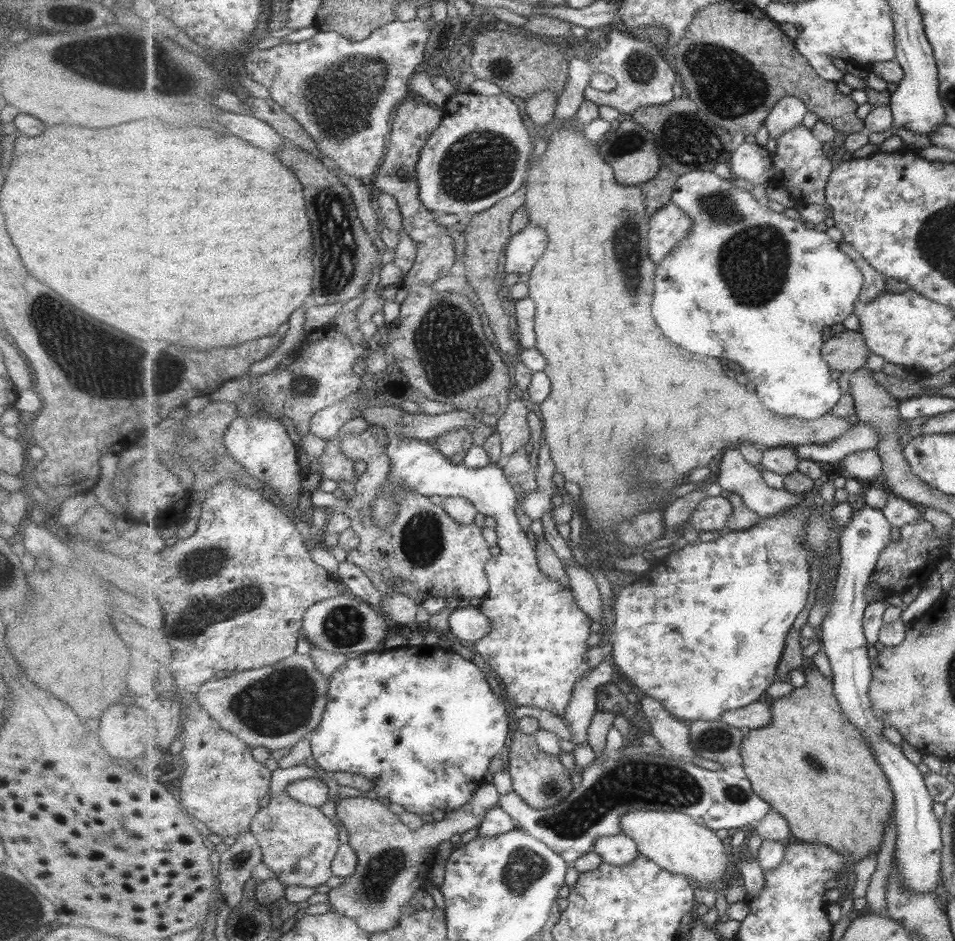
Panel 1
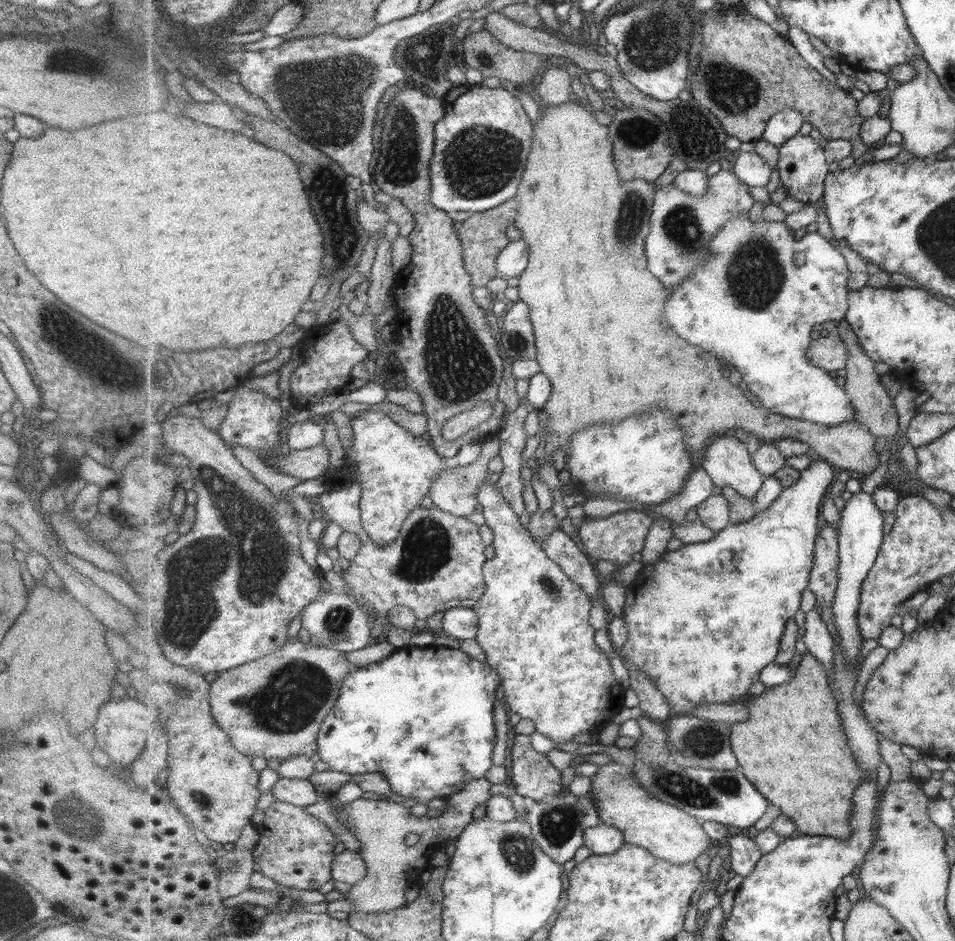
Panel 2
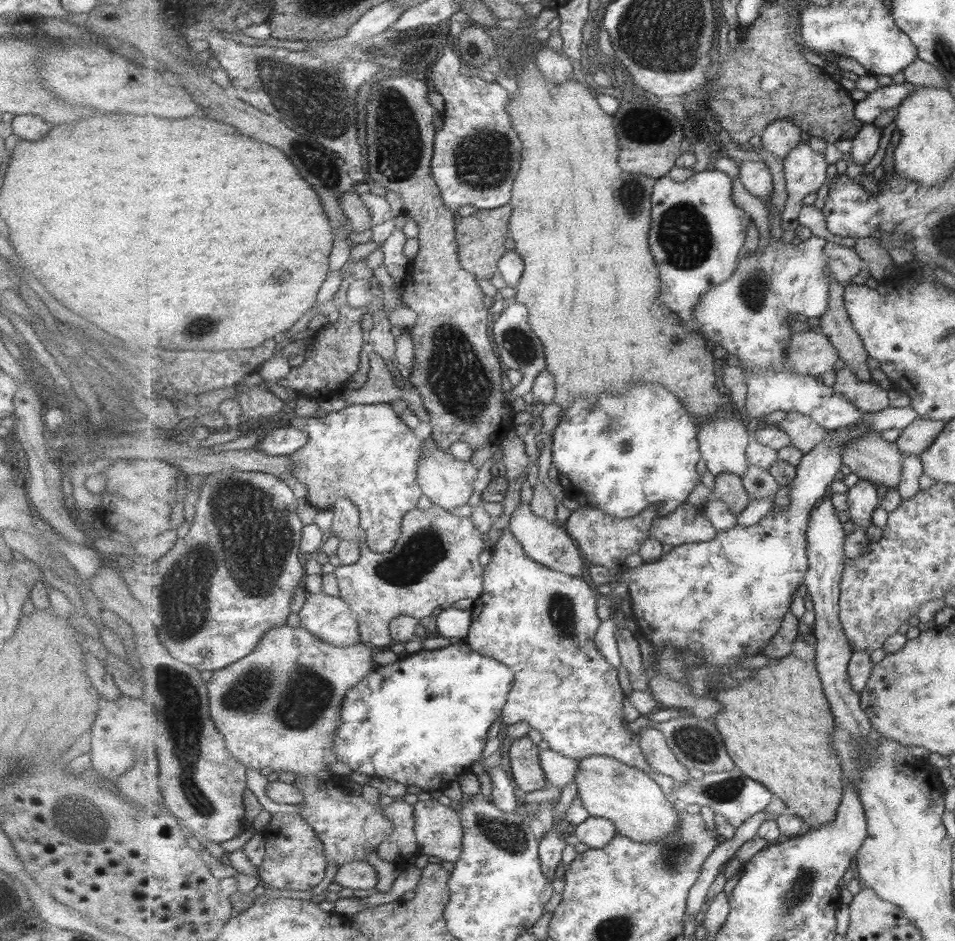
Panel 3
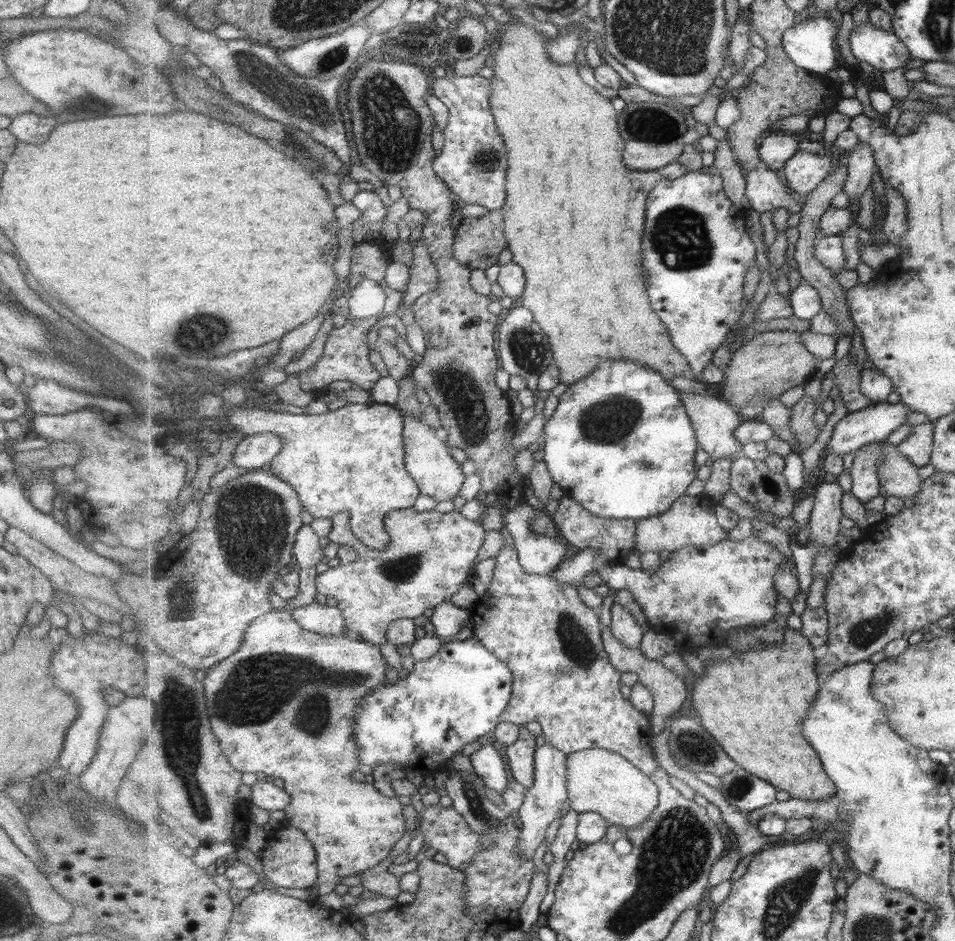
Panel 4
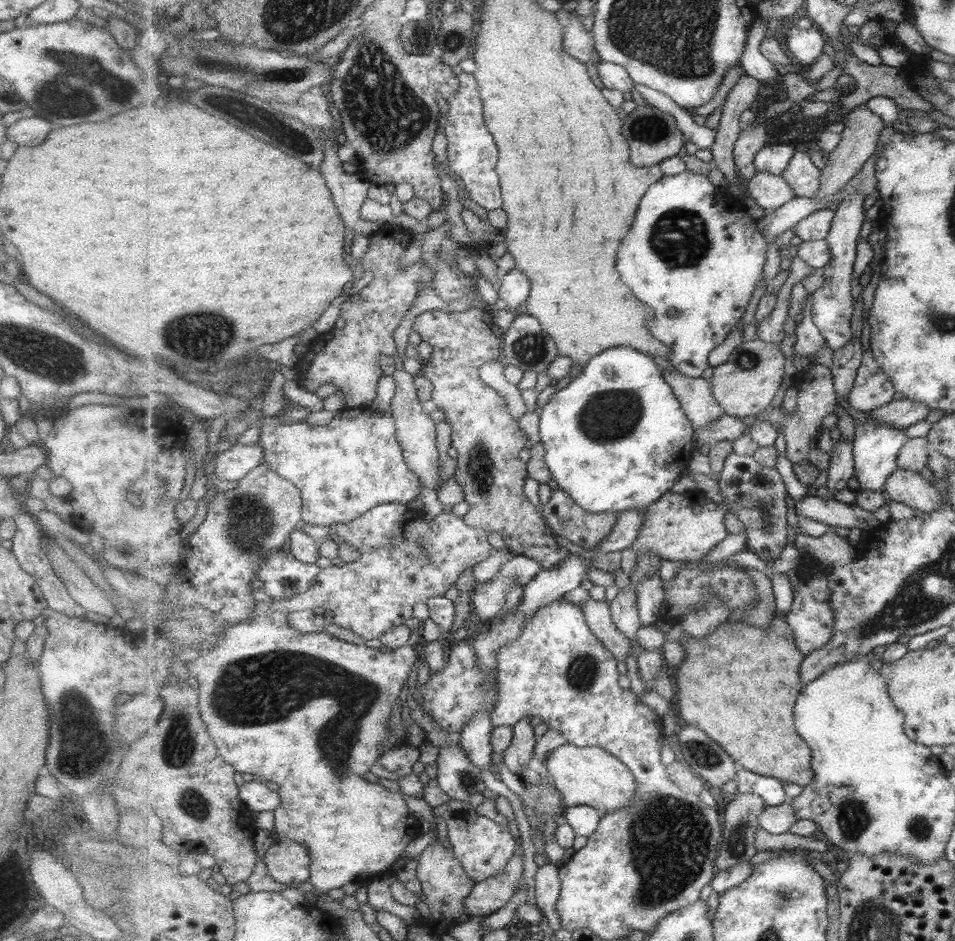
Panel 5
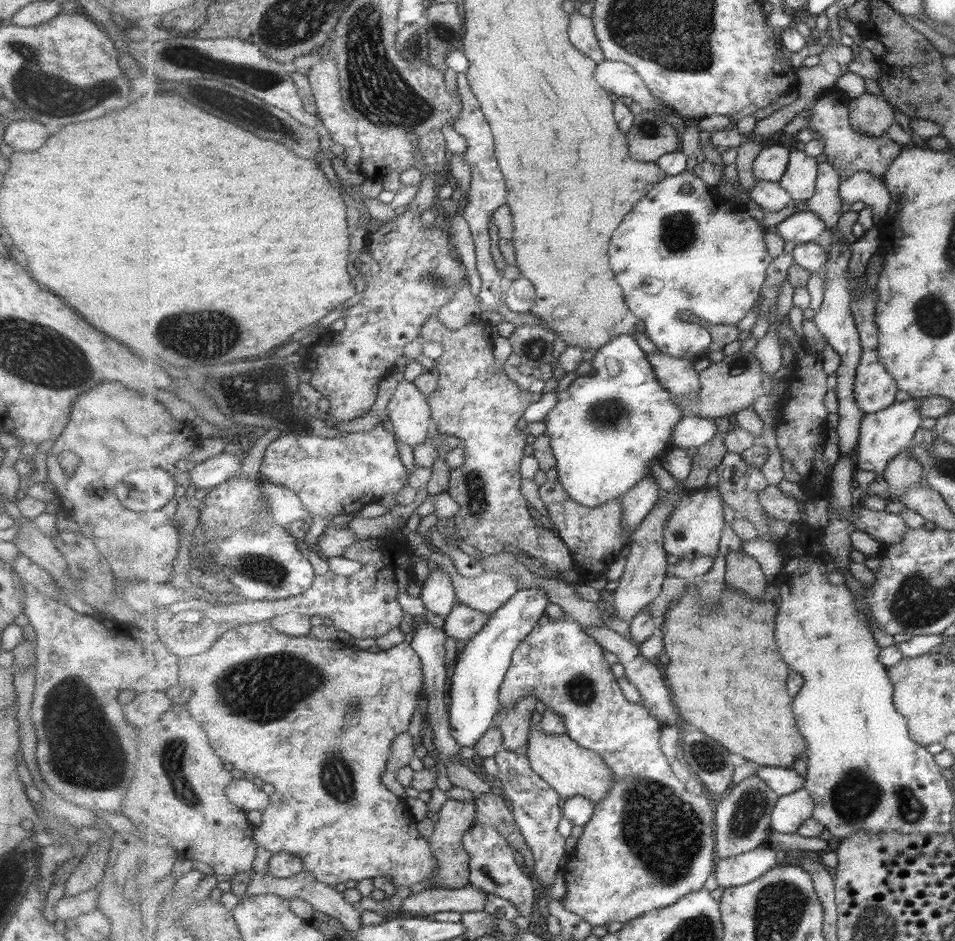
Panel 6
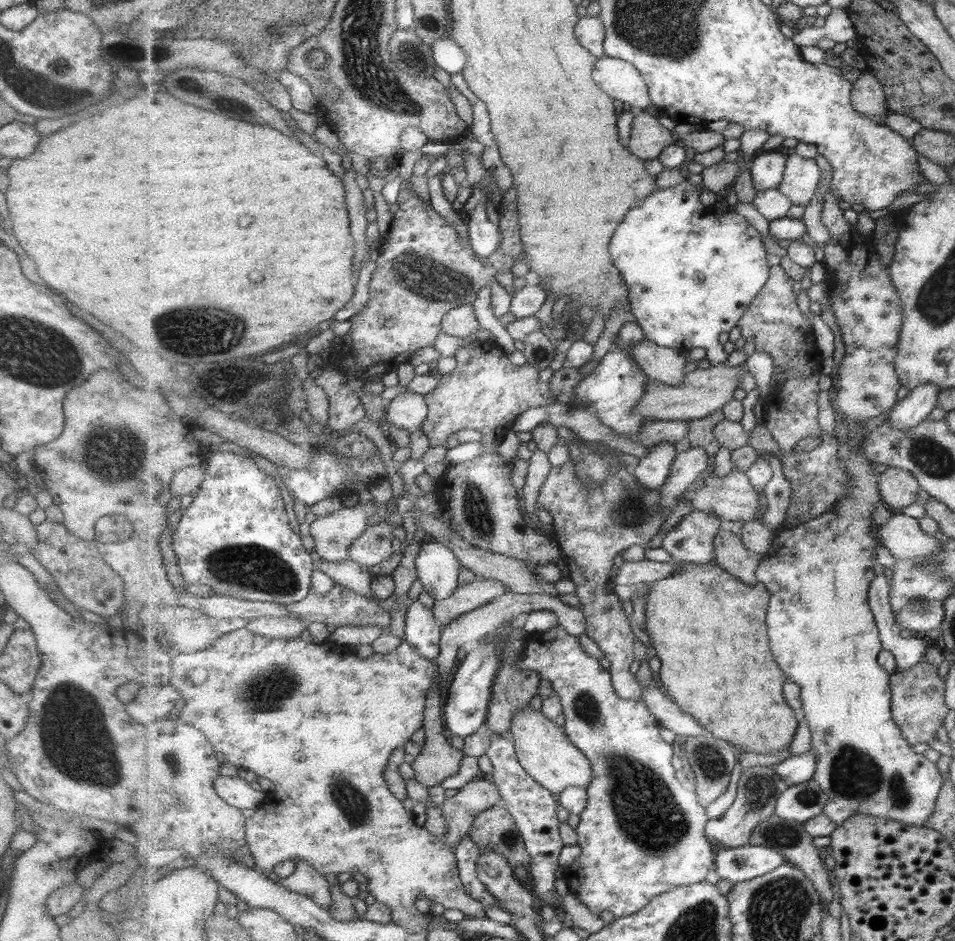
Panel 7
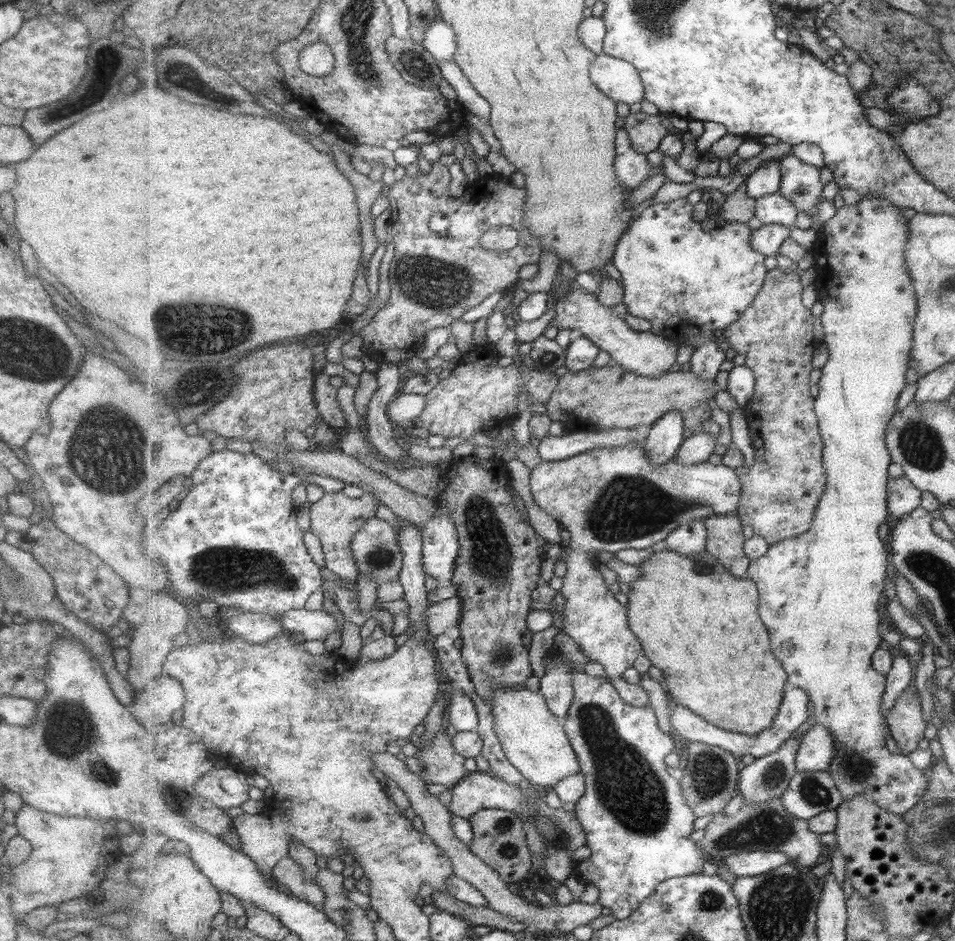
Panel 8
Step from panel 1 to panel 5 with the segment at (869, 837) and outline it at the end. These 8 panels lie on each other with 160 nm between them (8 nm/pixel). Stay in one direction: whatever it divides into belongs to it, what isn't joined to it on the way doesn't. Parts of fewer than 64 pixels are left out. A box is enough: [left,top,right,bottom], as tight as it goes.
[672,609,816,788]

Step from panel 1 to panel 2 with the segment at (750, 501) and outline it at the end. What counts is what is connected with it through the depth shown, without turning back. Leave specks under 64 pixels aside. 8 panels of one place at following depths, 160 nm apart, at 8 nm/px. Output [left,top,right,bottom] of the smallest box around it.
[701,434,766,500]

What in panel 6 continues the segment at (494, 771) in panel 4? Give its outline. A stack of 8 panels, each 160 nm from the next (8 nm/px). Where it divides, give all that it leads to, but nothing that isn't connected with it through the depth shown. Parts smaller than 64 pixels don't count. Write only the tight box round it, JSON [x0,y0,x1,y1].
[450,588,548,748]

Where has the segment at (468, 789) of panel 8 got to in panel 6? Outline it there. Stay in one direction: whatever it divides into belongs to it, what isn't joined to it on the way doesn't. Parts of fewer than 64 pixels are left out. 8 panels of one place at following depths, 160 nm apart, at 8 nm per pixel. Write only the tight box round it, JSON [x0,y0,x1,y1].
[427,798,477,889]

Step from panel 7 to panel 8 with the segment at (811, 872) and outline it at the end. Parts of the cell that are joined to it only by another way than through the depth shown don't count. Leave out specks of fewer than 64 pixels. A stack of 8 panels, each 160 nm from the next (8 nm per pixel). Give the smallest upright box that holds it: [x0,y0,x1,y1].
[698,792,823,867]

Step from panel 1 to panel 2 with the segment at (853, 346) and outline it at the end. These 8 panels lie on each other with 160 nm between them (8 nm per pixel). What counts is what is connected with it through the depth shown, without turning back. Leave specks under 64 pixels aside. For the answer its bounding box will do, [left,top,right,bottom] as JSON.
[806,334,849,372]

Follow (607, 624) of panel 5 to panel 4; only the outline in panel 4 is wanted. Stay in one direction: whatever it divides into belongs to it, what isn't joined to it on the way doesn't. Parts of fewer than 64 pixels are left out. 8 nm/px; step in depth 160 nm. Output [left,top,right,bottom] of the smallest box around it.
[602,625,689,735]

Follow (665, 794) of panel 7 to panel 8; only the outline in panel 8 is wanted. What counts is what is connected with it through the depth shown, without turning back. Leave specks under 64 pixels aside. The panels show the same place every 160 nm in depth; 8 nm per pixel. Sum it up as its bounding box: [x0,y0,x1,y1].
[544,649,709,920]

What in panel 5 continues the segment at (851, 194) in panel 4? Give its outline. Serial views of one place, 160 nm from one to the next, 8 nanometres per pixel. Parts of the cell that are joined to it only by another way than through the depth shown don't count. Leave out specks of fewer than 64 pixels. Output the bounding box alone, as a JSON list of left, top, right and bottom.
[811,193,865,351]

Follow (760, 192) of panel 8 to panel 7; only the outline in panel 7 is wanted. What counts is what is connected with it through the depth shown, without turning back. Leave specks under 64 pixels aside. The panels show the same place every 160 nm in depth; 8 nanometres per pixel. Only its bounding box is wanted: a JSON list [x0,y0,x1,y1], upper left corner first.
[749,150,788,191]

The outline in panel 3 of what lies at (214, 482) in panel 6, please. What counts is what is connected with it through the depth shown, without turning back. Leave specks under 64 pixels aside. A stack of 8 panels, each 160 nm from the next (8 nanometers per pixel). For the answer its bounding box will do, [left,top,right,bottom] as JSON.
[256,426,309,456]

